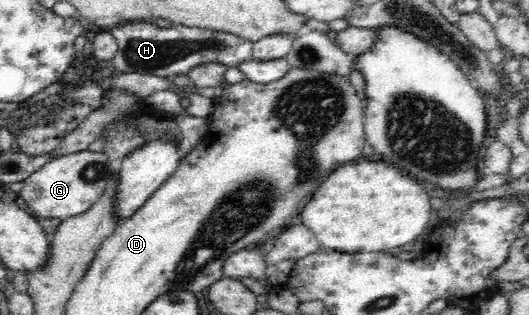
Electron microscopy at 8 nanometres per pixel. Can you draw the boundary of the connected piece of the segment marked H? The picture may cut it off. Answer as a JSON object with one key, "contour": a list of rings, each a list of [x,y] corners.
{"contour":[[[133,21],[125,25],[115,26],[109,29],[118,43],[117,53],[113,56],[112,65],[114,71],[121,74],[144,73],[161,77],[174,77],[186,74],[190,69],[203,64],[223,64],[227,67],[237,67],[241,63],[251,59],[253,42],[242,37],[215,30],[200,27],[191,27],[181,24],[172,24],[169,28],[161,28],[151,21]]]}

